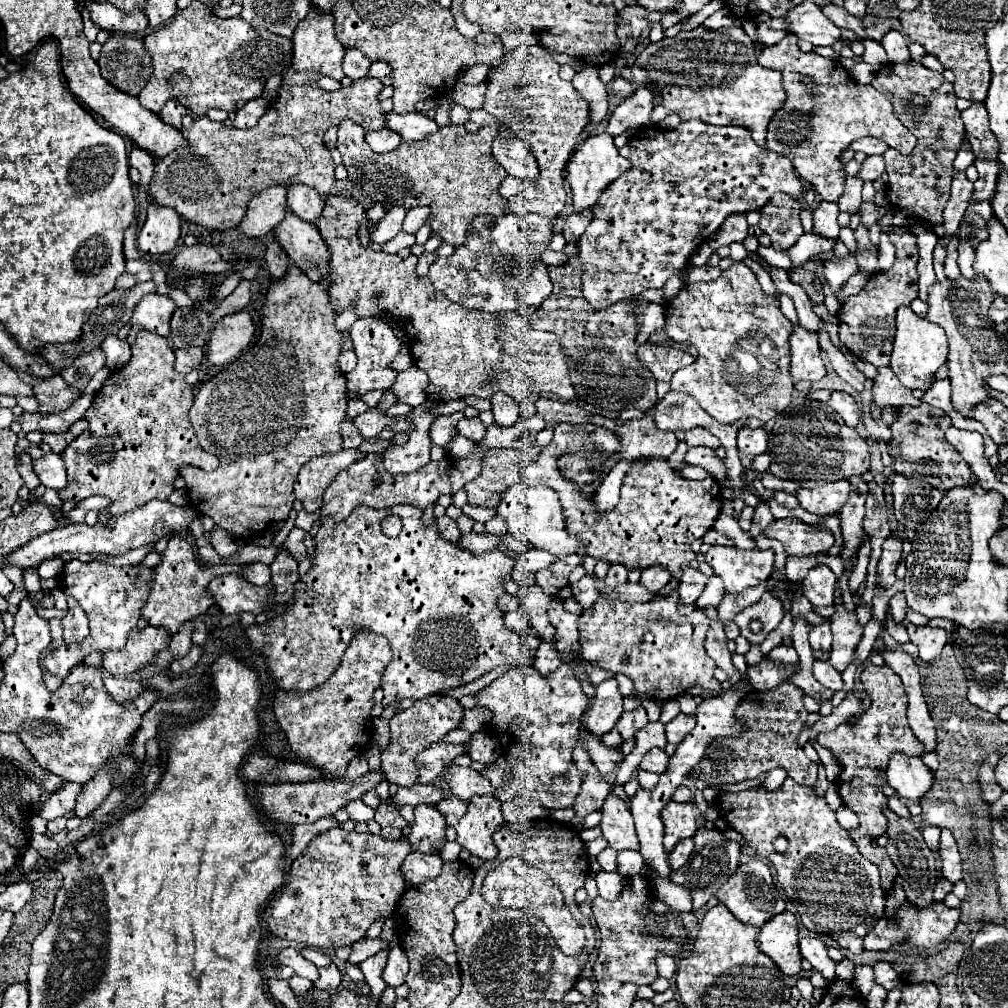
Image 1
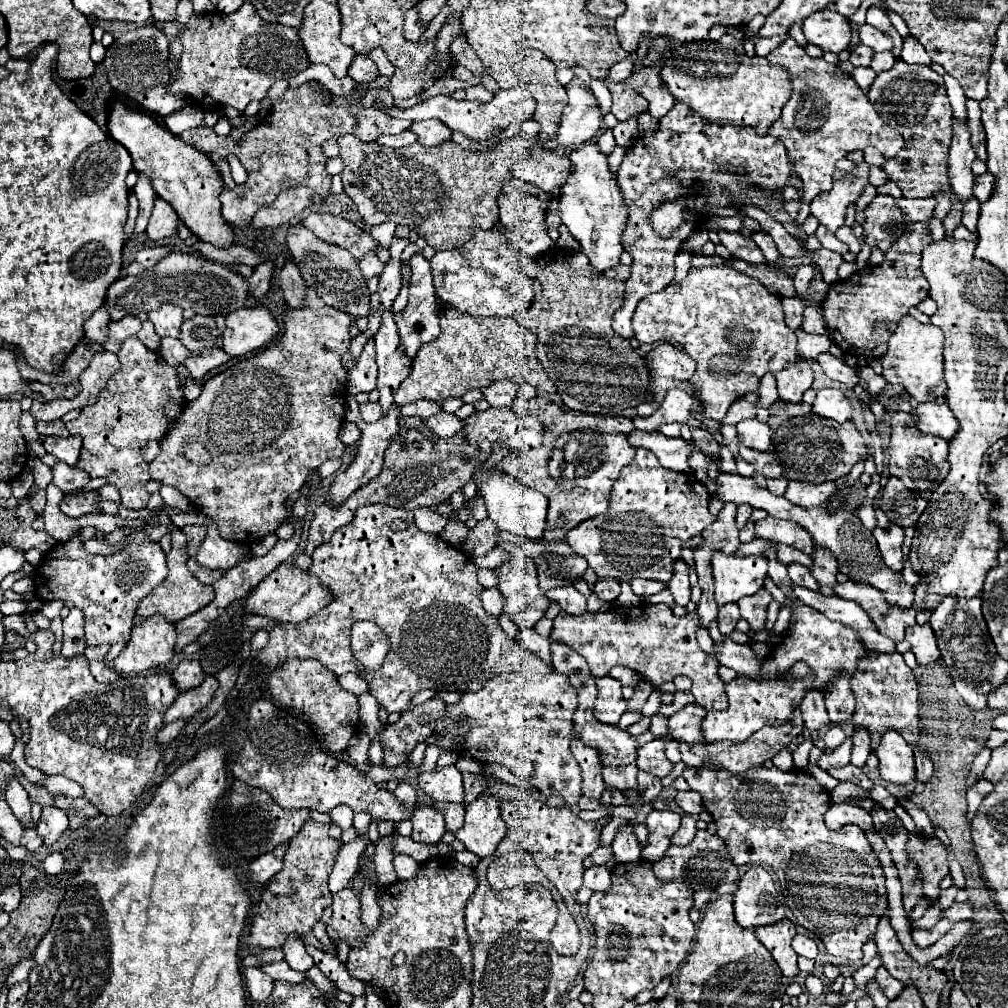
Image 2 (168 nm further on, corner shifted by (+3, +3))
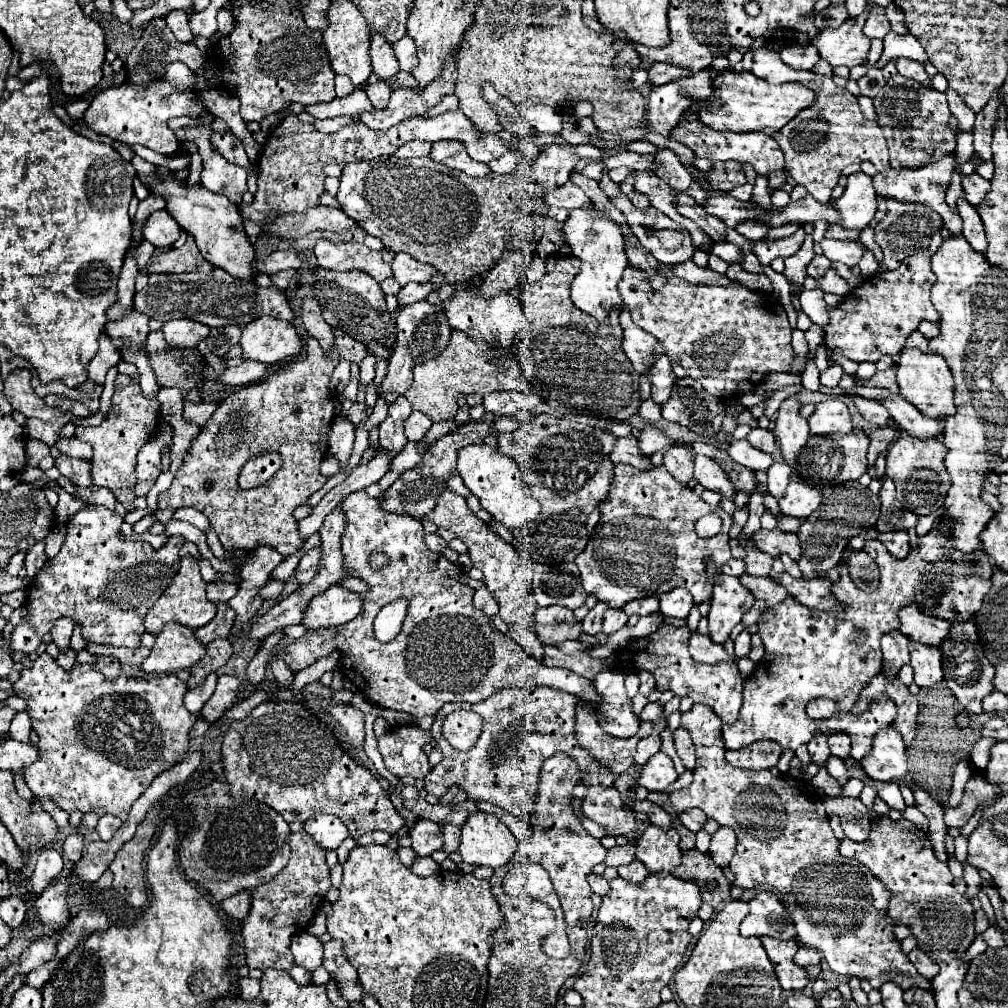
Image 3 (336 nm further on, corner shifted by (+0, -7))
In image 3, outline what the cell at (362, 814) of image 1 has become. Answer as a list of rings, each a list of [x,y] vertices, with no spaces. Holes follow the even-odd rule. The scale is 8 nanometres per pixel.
[[[329,814],[309,818],[309,822],[305,822],[305,830],[309,834],[313,834],[317,844],[325,850],[337,848],[345,838],[349,838],[347,826],[341,820],[337,820],[335,816],[329,816]]]

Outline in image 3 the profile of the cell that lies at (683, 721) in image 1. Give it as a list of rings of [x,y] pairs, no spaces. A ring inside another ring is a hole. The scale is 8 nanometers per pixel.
[[[695,704],[689,712],[681,716],[681,726],[689,732],[695,748],[697,748],[697,766],[693,770],[693,782],[679,790],[671,792],[671,804],[675,812],[683,812],[687,808],[701,808],[709,818],[715,818],[719,826],[733,828],[737,834],[735,856],[729,864],[735,874],[733,884],[747,890],[757,886],[771,886],[775,892],[783,896],[785,908],[789,910],[799,940],[809,946],[821,950],[823,958],[831,966],[833,972],[843,976],[867,978],[873,988],[881,988],[887,982],[887,972],[893,974],[893,982],[905,988],[931,988],[929,980],[921,978],[915,966],[909,962],[907,954],[901,950],[901,942],[893,934],[893,922],[887,916],[889,906],[889,890],[873,874],[857,860],[845,858],[839,852],[839,840],[833,836],[829,828],[829,820],[823,808],[821,796],[805,782],[795,780],[785,774],[773,776],[769,770],[751,772],[733,768],[723,756],[723,740],[721,740],[721,720],[709,710],[709,706]]]

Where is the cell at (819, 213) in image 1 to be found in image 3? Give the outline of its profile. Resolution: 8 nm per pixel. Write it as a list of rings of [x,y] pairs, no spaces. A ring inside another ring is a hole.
[[[863,172],[851,174],[841,198],[831,200],[833,208],[839,212],[839,226],[847,230],[863,230],[875,216],[877,192],[871,178]]]

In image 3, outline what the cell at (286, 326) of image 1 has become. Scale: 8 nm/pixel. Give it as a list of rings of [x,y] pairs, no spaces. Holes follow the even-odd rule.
[[[307,336],[303,348],[303,358],[283,364],[279,370],[275,370],[261,382],[237,388],[217,404],[213,416],[201,426],[201,432],[191,440],[191,450],[185,454],[183,464],[173,478],[173,484],[169,486],[169,490],[159,494],[159,508],[193,506],[203,512],[209,518],[225,550],[255,550],[267,544],[279,550],[283,556],[295,554],[303,546],[303,540],[297,532],[297,520],[291,512],[297,506],[305,504],[305,500],[329,480],[329,476],[321,474],[319,466],[329,450],[327,436],[337,414],[337,398],[329,390],[329,380],[341,356],[337,344],[331,346],[331,354],[325,354],[313,336]],[[267,450],[273,450],[281,456],[281,470],[263,486],[257,486],[253,490],[241,490],[237,482],[241,468],[249,458],[261,456]]]

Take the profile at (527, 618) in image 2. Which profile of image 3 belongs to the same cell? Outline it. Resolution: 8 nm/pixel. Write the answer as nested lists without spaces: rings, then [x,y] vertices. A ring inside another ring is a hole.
[[[535,624],[535,634],[537,634],[539,642],[549,646],[549,644],[559,644],[563,640],[579,640],[581,628],[579,626],[543,626],[543,624]]]

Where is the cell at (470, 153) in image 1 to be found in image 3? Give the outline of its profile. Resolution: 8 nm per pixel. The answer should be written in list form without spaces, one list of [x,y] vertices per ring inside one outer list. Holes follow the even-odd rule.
[[[385,156],[365,162],[345,164],[341,174],[341,186],[337,200],[341,210],[353,218],[369,236],[379,238],[385,248],[393,254],[407,252],[413,258],[435,266],[445,274],[449,284],[463,284],[477,274],[491,270],[509,248],[509,242],[515,238],[515,246],[527,240],[533,240],[533,224],[521,224],[529,214],[539,214],[545,206],[543,196],[537,194],[537,182],[533,182],[533,168],[529,158],[521,158],[515,172],[509,174],[487,174],[481,178],[471,178],[453,168],[441,166],[431,158],[397,158]]]

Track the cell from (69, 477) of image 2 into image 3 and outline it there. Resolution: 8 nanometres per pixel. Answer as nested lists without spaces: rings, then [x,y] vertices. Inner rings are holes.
[[[77,486],[77,498],[81,498],[87,504],[103,504],[103,506],[115,506],[115,496],[109,488],[103,486],[89,486],[79,488]]]

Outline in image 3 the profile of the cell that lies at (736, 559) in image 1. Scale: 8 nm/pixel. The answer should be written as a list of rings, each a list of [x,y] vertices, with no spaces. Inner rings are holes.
[[[717,574],[713,586],[713,600],[709,610],[709,636],[723,644],[741,616],[755,604],[755,596],[741,584],[739,576]]]

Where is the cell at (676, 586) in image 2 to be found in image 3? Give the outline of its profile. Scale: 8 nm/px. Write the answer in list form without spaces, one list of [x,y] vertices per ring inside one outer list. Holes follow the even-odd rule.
[[[673,588],[671,592],[665,592],[659,596],[661,600],[661,614],[675,616],[675,618],[687,618],[689,610],[693,608],[693,598],[685,588]]]

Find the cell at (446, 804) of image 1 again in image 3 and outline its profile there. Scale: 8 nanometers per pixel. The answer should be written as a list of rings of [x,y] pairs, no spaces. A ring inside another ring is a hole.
[[[443,824],[441,830],[443,830],[443,836],[445,836],[443,852],[445,852],[445,854],[455,852],[455,850],[459,848],[459,842],[461,842],[461,828],[455,826],[455,824]]]

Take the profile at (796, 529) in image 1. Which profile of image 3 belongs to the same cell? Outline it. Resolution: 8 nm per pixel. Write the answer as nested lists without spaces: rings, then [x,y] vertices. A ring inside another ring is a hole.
[[[779,528],[759,530],[757,534],[753,534],[753,540],[761,552],[767,552],[771,556],[789,554],[793,560],[799,560],[801,556],[801,542],[795,532],[783,532]]]

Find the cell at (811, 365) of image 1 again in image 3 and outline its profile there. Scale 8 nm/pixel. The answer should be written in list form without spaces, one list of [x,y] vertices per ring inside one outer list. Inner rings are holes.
[[[791,394],[781,402],[781,408],[777,412],[777,424],[775,424],[775,436],[781,444],[783,458],[789,466],[795,466],[801,448],[809,440],[809,426],[807,420],[799,414],[801,402],[797,400],[797,394]]]

